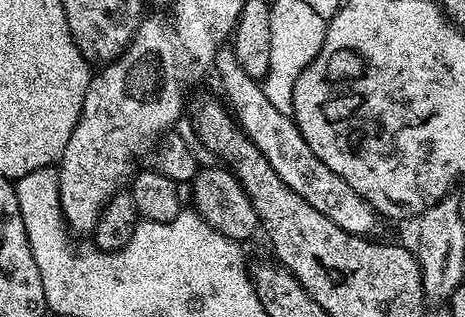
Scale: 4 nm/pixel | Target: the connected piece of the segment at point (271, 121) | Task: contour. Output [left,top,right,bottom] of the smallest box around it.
[212,48,379,235]

